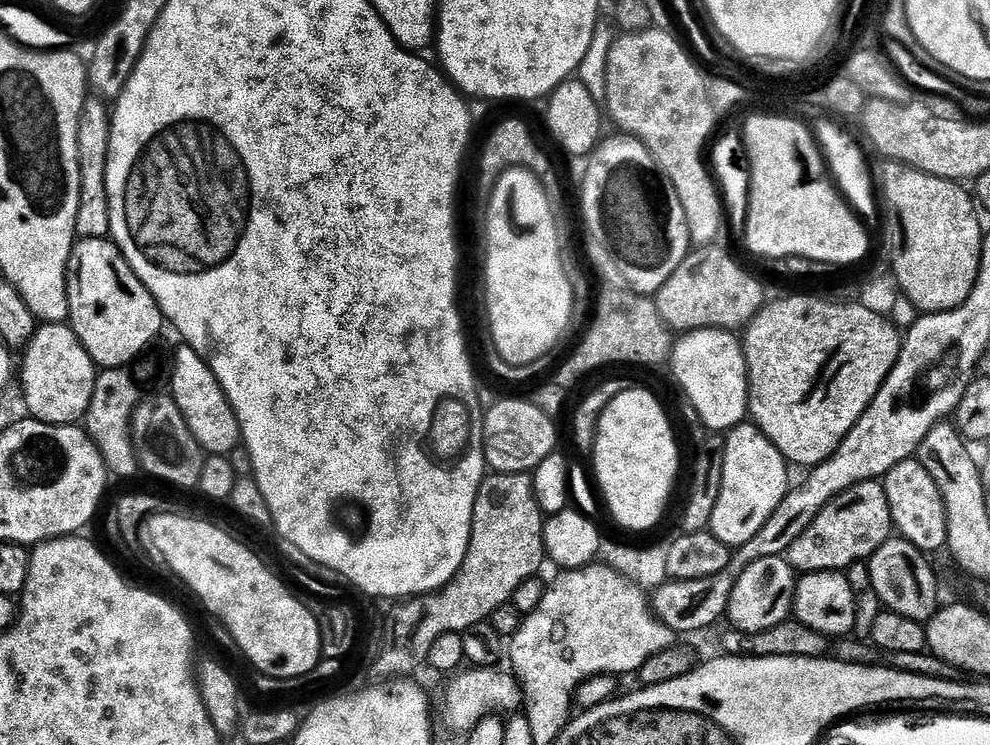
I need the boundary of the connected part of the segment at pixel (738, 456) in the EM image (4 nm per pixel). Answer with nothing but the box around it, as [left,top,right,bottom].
[710,423,790,550]

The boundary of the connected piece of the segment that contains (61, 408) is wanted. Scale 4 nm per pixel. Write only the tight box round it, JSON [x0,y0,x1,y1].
[18,323,98,425]

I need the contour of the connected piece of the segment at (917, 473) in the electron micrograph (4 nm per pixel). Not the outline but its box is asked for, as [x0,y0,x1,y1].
[882,458,948,554]

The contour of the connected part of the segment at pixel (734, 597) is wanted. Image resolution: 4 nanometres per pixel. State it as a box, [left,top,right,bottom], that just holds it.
[726,556,797,633]

